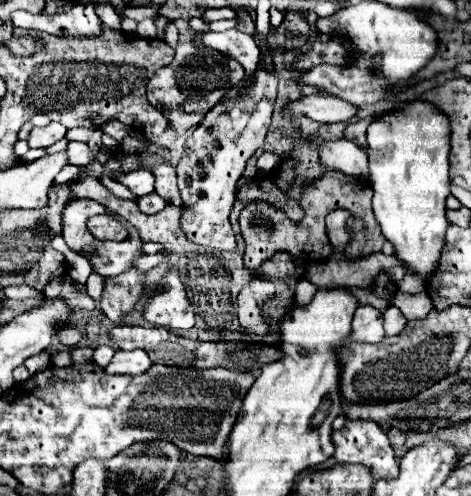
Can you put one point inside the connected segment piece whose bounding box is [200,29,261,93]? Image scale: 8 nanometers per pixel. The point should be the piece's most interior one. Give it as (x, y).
(234, 43)

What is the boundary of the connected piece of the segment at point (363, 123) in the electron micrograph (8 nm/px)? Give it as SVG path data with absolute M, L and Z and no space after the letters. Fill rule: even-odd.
M368 117L368 119L360 119L358 123L348 123L346 129L344 129L344 137L360 147L364 147L364 133L366 133L366 127L372 123L374 119Z

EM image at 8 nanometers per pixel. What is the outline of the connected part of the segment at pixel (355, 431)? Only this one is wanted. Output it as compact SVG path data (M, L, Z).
M346 421L340 431L332 433L334 443L334 459L338 465L344 463L358 463L370 469L370 475L378 479L394 479L398 475L398 461L394 457L394 449L386 437L386 433L372 421Z

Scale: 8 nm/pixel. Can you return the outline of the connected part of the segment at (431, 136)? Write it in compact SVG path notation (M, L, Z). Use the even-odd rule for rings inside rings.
M410 103L406 109L394 115L384 115L380 121L368 127L368 159L370 159L370 183L374 189L374 215L382 235L394 245L394 257L406 267L406 271L418 275L424 285L428 275L440 265L444 247L446 221L446 197L450 195L448 179L448 151L450 151L450 121L444 113L430 103Z

